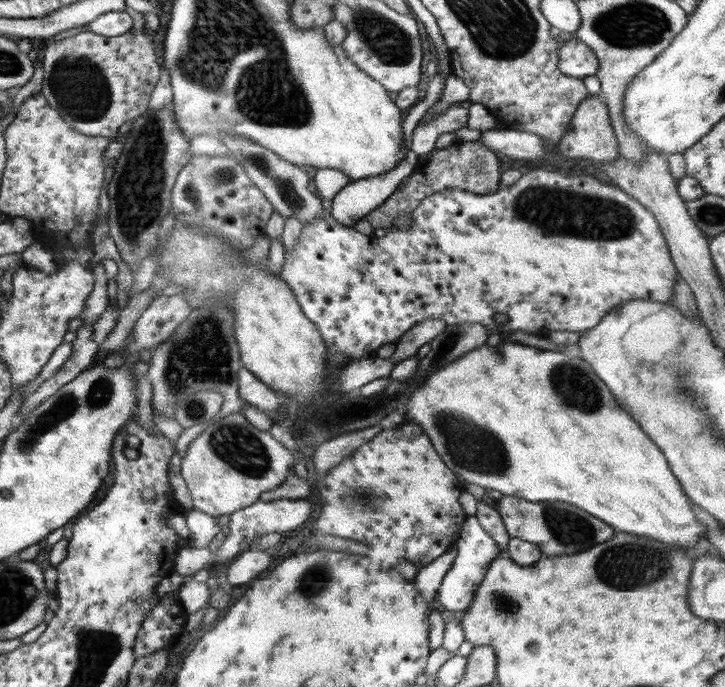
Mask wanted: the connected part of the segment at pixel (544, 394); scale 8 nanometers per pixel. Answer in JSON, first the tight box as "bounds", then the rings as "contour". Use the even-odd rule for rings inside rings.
{"bounds":[404,340,706,550],"contour":[[[503,340],[502,342],[494,348],[487,344],[480,346],[472,352],[460,355],[456,360],[442,365],[437,371],[430,373],[424,384],[420,384],[414,390],[414,394],[410,396],[410,400],[406,404],[404,413],[406,421],[416,423],[423,428],[446,466],[455,474],[459,474],[463,482],[478,484],[486,490],[499,490],[503,495],[517,496],[530,502],[542,502],[542,500],[568,502],[568,504],[574,504],[574,506],[582,508],[584,512],[590,512],[592,516],[604,520],[606,524],[610,524],[612,528],[616,528],[620,532],[630,532],[636,536],[650,536],[661,543],[684,550],[696,546],[699,538],[704,537],[706,532],[696,519],[691,508],[692,502],[682,490],[673,471],[670,470],[666,457],[639,427],[639,424],[628,415],[628,412],[618,405],[606,384],[600,381],[590,364],[576,353],[560,354],[560,352],[552,352],[552,350],[522,346],[522,344],[516,344],[515,341]]]}

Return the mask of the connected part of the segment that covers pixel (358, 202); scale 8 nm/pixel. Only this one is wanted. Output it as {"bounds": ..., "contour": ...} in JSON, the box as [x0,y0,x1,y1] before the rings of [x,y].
{"bounds":[331,150,419,227],"contour":[[[408,150],[398,166],[388,174],[350,181],[332,199],[331,215],[340,224],[353,227],[399,188],[402,180],[410,177],[418,162],[419,156]]]}

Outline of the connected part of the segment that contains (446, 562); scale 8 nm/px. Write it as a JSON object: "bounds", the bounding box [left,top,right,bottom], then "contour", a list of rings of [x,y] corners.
{"bounds":[416,546,457,607],"contour":[[[454,546],[452,551],[446,551],[442,556],[423,566],[416,575],[416,586],[421,595],[434,607],[437,606],[437,590],[443,581],[444,575],[450,570],[457,555]]]}

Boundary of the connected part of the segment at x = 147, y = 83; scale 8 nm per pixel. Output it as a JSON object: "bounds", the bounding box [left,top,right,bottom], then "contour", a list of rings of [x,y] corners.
{"bounds":[40,32,160,138],"contour":[[[80,32],[59,42],[50,42],[43,58],[44,81],[40,91],[55,108],[62,120],[65,120],[78,132],[88,136],[104,138],[123,137],[125,129],[134,119],[148,110],[150,94],[160,80],[160,65],[156,63],[156,54],[149,33],[127,34],[121,36],[102,36],[94,32]]]}

